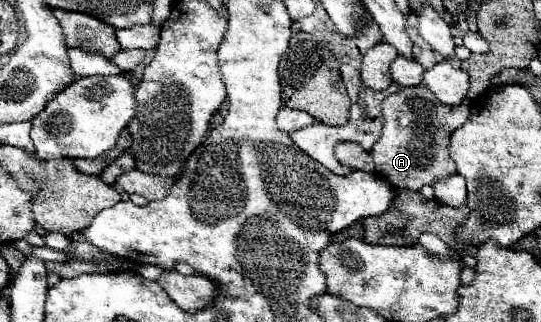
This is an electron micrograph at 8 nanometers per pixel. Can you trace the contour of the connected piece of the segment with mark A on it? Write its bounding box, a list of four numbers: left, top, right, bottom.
[372,85,470,191]

